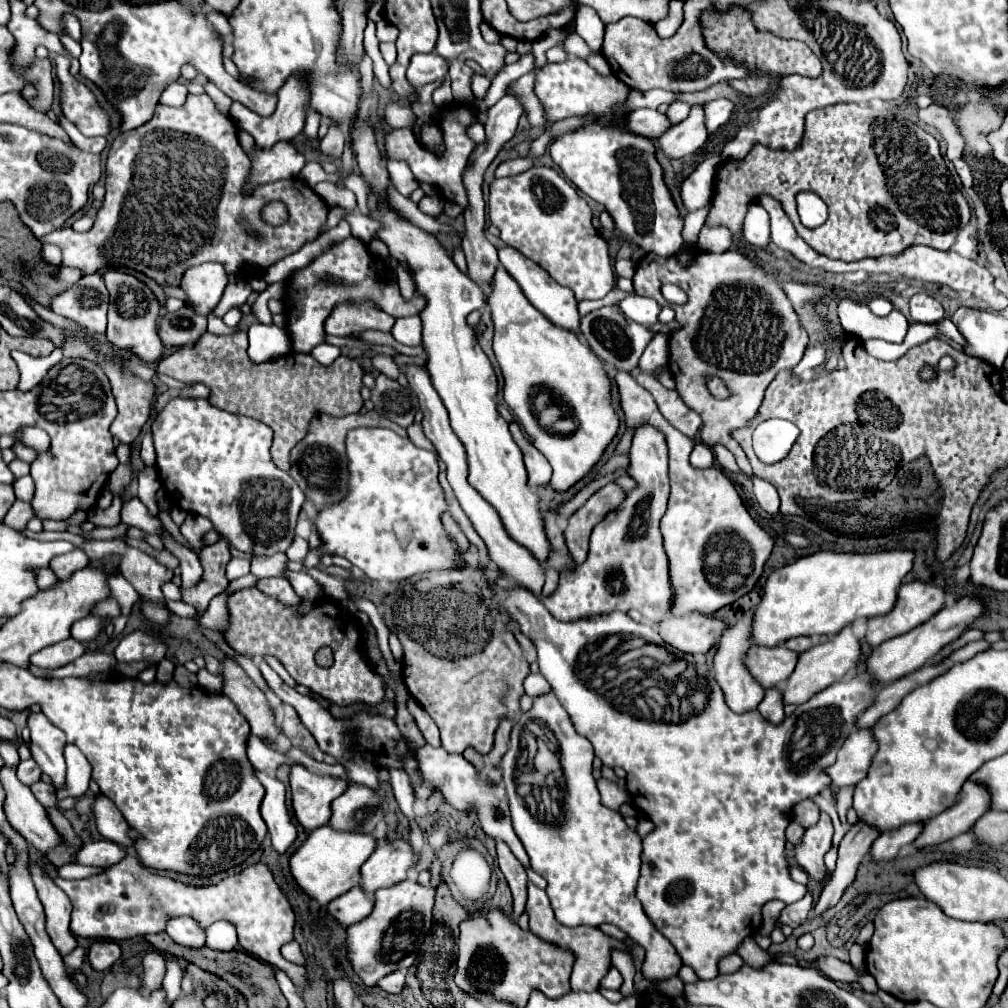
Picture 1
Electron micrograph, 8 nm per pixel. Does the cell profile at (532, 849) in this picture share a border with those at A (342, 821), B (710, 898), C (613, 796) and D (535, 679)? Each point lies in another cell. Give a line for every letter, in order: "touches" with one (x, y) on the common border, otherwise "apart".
A: apart
B: touches (646, 914)
C: touches (601, 801)
D: touches (542, 692)

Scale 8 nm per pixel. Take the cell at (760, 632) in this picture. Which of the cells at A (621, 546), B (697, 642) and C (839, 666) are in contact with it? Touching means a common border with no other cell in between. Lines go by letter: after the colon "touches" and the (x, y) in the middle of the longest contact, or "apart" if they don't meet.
A: apart
B: apart
C: touches (840, 630)

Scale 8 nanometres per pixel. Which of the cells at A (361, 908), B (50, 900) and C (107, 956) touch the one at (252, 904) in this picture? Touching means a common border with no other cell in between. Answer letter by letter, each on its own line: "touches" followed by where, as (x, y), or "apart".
A: apart
B: touches (70, 906)
C: touches (108, 939)

